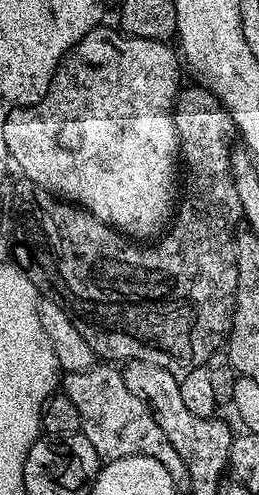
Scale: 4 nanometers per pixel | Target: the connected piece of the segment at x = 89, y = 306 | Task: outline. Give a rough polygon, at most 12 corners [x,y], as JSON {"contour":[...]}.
{"contour":[[173,112],[161,224],[63,193],[29,276],[96,358],[182,375],[231,330],[236,126]]}

